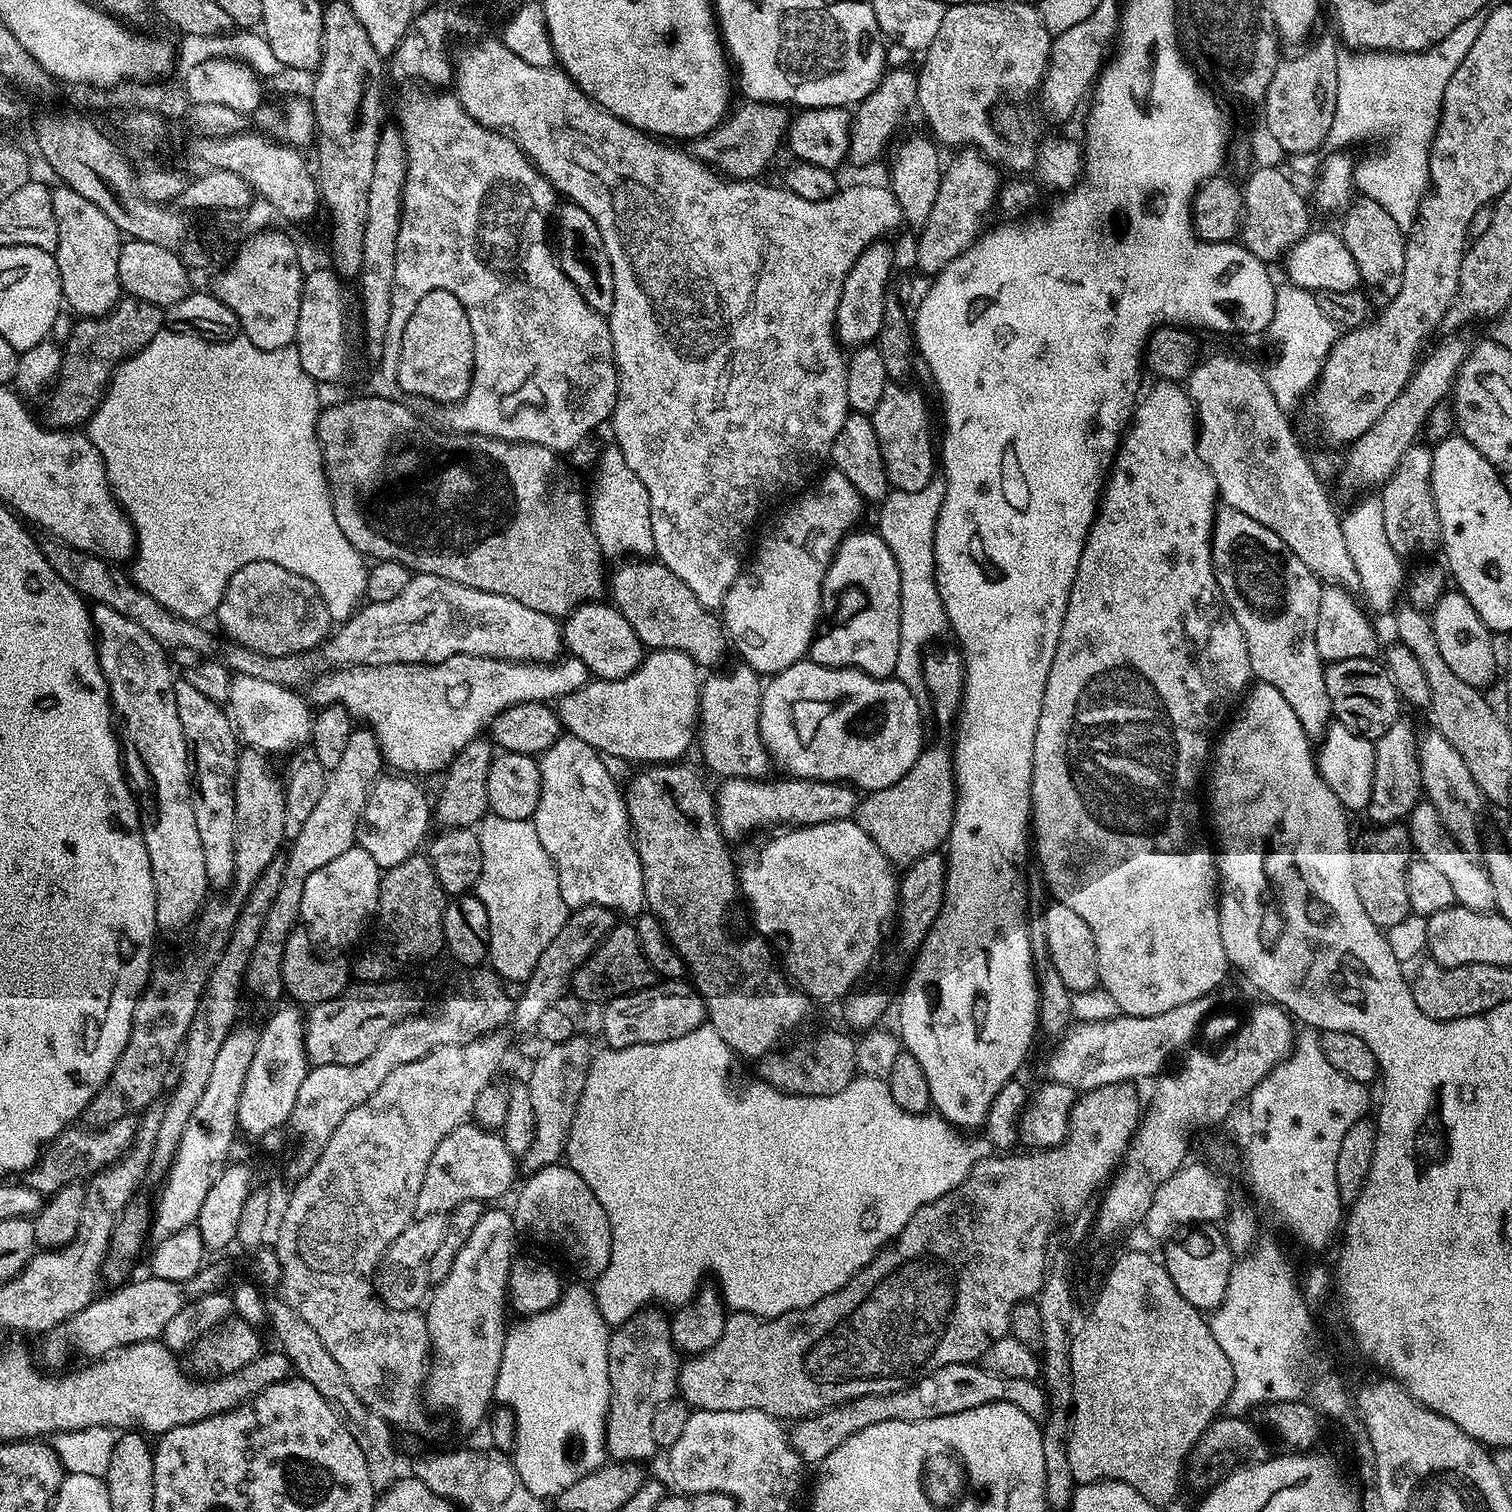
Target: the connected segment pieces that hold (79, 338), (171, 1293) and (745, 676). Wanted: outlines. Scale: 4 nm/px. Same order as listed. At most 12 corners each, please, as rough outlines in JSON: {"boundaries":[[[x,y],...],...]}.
{"boundaries":[[[127,294],[68,332],[47,423],[87,425],[117,364],[166,328]],[[228,1268],[185,1284],[151,1274],[97,1295],[43,1333],[43,1367],[91,1362],[163,1337],[190,1298],[219,1292]],[[761,673],[700,686],[698,748],[724,780],[763,780]]]}

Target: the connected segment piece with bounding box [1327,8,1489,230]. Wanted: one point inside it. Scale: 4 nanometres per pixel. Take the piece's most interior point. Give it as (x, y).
(1394, 94)

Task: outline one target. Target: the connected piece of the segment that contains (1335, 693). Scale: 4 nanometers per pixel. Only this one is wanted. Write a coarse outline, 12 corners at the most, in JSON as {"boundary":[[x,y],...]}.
{"boundary":[[1376,658],[1325,667],[1333,717],[1377,741],[1402,701]]}

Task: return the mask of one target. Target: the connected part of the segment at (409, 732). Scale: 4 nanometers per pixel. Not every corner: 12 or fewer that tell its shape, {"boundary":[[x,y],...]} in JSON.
{"boundary":[[458,654],[353,664],[307,685],[378,738],[389,769],[443,773],[515,704],[588,683]]}

